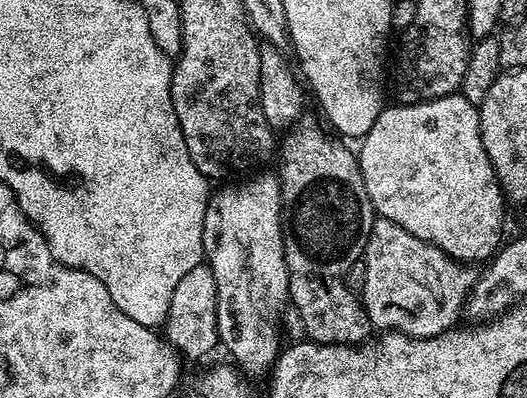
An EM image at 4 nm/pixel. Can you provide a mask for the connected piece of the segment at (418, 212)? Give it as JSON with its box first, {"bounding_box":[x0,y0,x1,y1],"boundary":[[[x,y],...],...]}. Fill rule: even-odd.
{"bounding_box":[357,94,507,262],"boundary":[[[461,94],[441,96],[438,100],[423,100],[420,104],[399,103],[397,107],[383,107],[382,113],[378,115],[376,122],[372,126],[372,130],[368,130],[368,134],[361,137],[362,152],[359,151],[357,153],[358,169],[362,171],[364,186],[368,186],[368,194],[372,198],[372,206],[375,213],[383,220],[391,220],[400,226],[404,226],[404,230],[408,230],[408,234],[416,234],[416,238],[420,238],[424,242],[444,250],[444,254],[448,254],[454,260],[463,262],[475,262],[474,260],[489,261],[503,243],[502,215],[505,214],[507,205],[504,203],[502,187],[498,185],[498,175],[494,172],[492,162],[484,150],[477,107],[469,104]]]}

